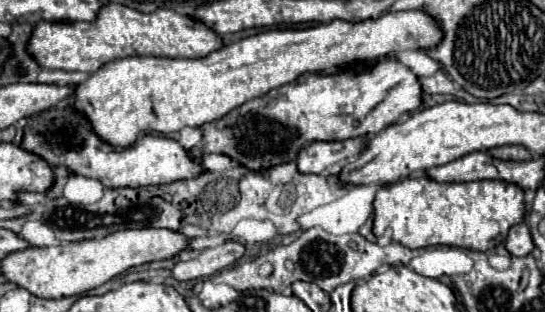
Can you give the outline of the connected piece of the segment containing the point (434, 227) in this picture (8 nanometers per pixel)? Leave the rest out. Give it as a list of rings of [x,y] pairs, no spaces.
[[[408,177],[402,183],[394,183],[378,191],[374,199],[374,235],[380,237],[386,231],[392,241],[408,247],[422,249],[432,245],[450,245],[470,251],[490,251],[506,241],[512,225],[522,223],[526,217],[524,191],[506,181],[470,181],[470,183],[438,183],[428,177]]]

